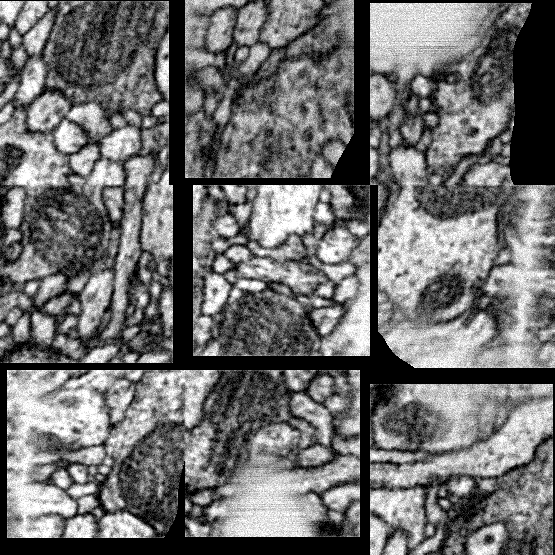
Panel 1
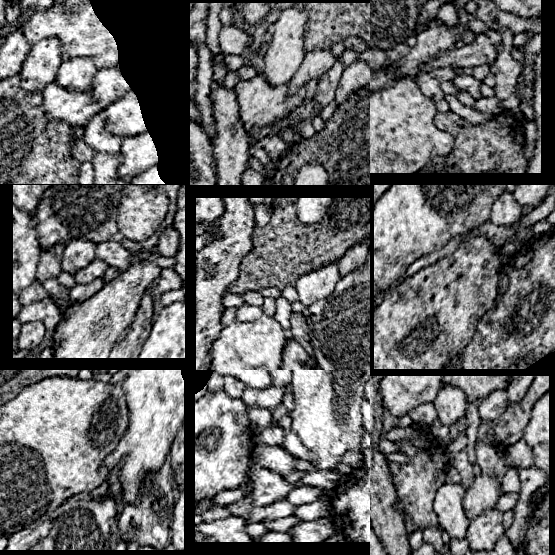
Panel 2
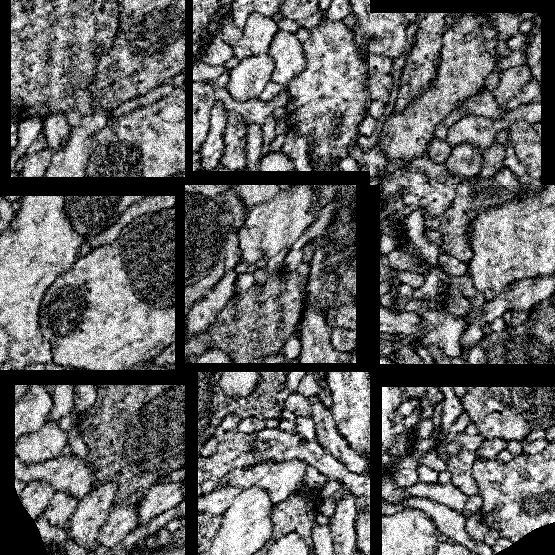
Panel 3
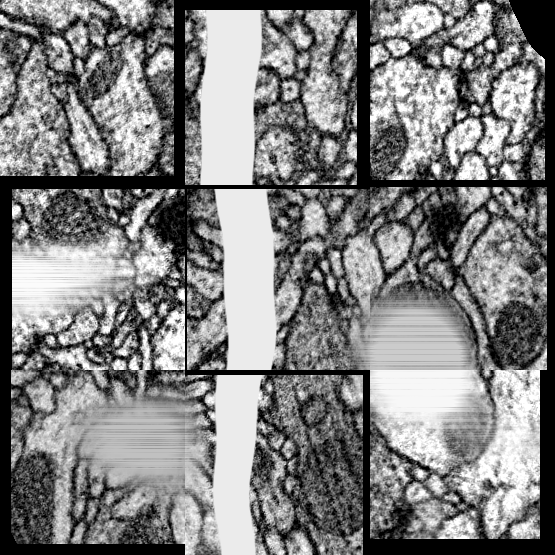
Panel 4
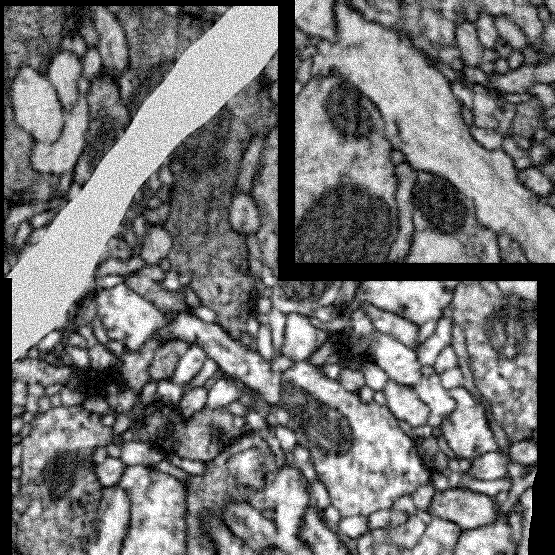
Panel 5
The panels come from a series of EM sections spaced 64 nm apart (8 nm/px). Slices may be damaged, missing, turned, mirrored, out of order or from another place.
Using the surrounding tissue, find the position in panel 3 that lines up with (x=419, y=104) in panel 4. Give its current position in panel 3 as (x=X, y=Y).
(x=340, y=61)

